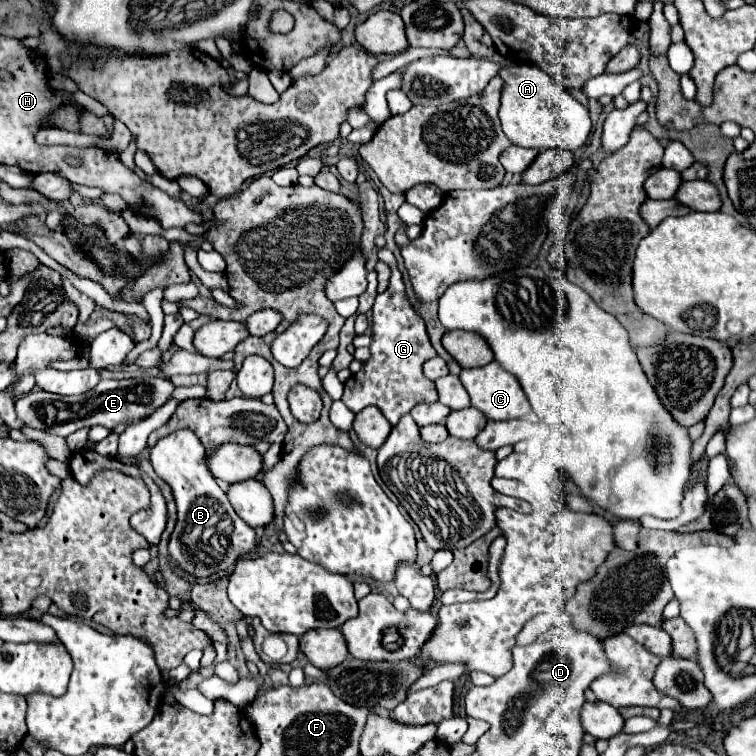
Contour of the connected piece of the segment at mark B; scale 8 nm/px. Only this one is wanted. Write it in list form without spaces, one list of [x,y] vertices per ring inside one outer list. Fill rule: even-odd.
[[[179,430],[179,432],[171,432],[171,436],[163,436],[153,448],[151,448],[151,462],[153,468],[157,472],[157,476],[161,476],[175,494],[177,500],[177,526],[171,534],[169,540],[169,552],[171,558],[189,574],[197,576],[197,578],[209,578],[211,574],[223,572],[227,568],[233,568],[235,560],[251,550],[255,550],[257,542],[255,542],[255,530],[249,528],[239,516],[237,512],[231,508],[227,494],[217,486],[213,474],[207,470],[207,466],[203,464],[203,456],[205,456],[205,448],[201,444],[201,440],[187,430]]]

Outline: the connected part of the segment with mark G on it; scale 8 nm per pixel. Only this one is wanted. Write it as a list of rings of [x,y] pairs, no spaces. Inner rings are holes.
[[[381,248],[379,260],[391,266],[391,280],[389,288],[375,298],[371,308],[371,356],[363,362],[363,368],[345,382],[345,394],[341,400],[351,412],[359,412],[365,406],[377,406],[391,424],[397,424],[399,418],[407,414],[415,404],[437,400],[435,384],[423,374],[423,362],[433,358],[437,352],[429,342],[423,318],[415,312],[405,294],[405,284],[401,280],[395,256],[387,248]]]

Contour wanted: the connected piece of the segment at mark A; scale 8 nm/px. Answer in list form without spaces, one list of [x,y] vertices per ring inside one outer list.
[[[509,66],[501,68],[499,76],[505,80],[501,94],[499,120],[505,136],[521,148],[537,150],[567,150],[573,152],[581,148],[591,132],[589,110],[581,106],[573,96],[569,96],[557,82],[553,82],[537,66]]]

